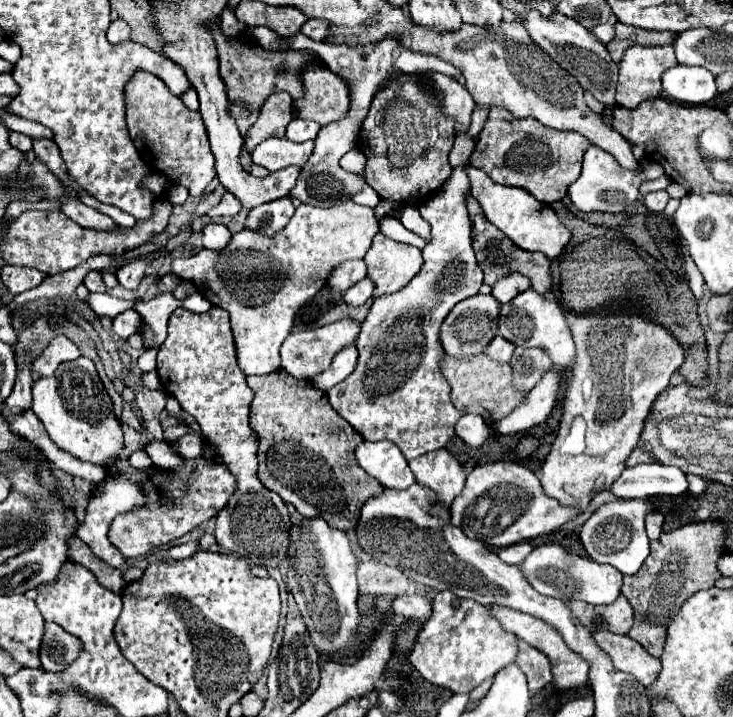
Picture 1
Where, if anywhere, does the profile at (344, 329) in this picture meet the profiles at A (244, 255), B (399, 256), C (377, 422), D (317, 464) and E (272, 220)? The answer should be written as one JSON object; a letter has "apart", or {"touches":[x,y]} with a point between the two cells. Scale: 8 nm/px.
{"A":{"touches":[281,346]},"B":"apart","C":{"touches":[358,335]},"D":{"touches":[293,375]},"E":"apart"}

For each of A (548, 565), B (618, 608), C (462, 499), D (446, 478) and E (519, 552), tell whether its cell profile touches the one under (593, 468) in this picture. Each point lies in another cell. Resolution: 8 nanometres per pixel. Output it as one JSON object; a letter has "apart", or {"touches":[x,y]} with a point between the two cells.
{"A":"apart","B":"apart","C":{"touches":[554,497]},"D":"apart","E":"apart"}

